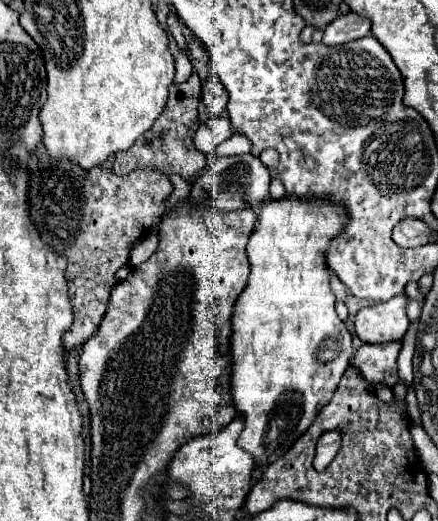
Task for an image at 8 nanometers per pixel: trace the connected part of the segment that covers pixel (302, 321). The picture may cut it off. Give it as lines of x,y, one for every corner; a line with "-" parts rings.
282,195
260,209
248,239
246,253
252,273
248,287
236,301
232,317
232,399
238,415
244,417
244,431
240,433
238,447
252,453
258,467
284,455
284,451
292,447
294,439
312,425
312,419
316,419
320,409
332,399
348,363
354,357
352,335
334,309
336,297
330,289
330,269
326,265
330,241
342,233
346,221
348,209
332,203
332,199

